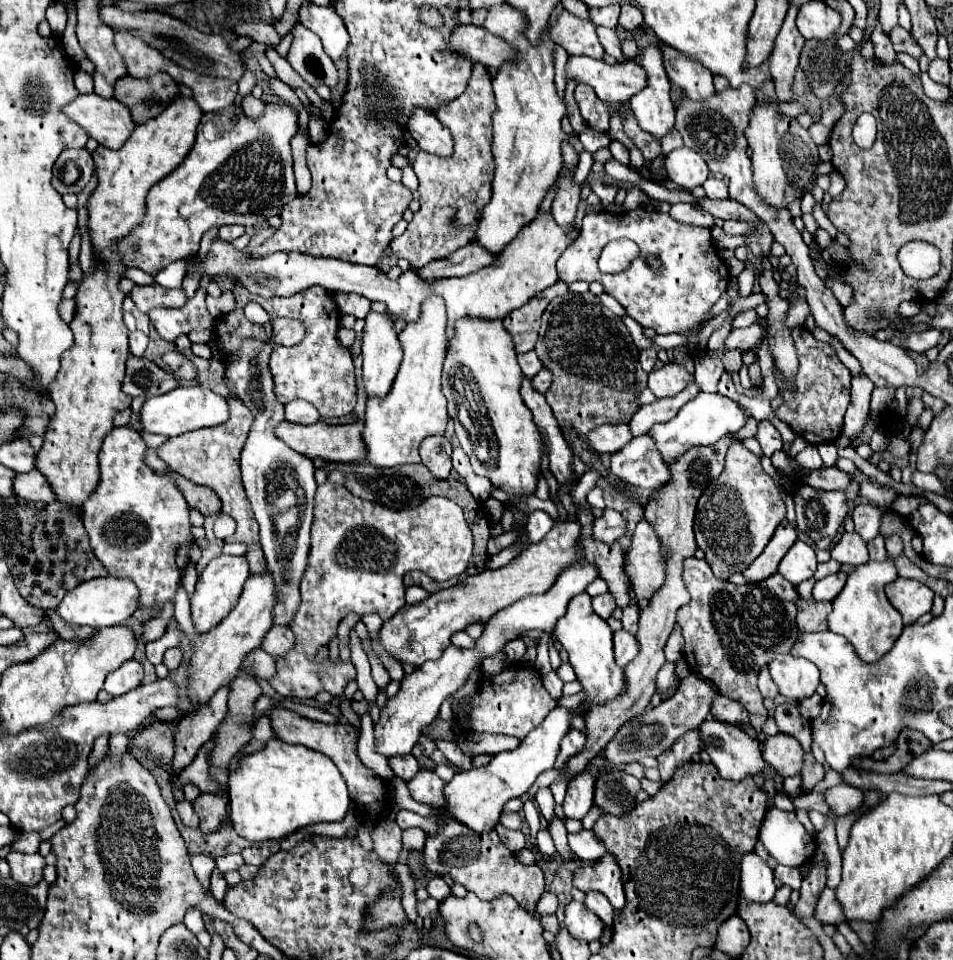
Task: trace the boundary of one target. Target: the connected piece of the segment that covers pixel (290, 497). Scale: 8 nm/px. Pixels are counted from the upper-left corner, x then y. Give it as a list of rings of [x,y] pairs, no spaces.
[[[243,339],[239,349],[233,353],[235,359],[229,359],[229,363],[225,363],[225,377],[233,383],[235,387],[235,397],[251,409],[255,421],[251,425],[249,437],[245,441],[243,453],[241,453],[241,473],[243,473],[243,485],[245,485],[245,493],[247,499],[253,505],[255,511],[255,519],[259,523],[259,535],[261,535],[261,545],[263,545],[263,553],[267,559],[267,567],[275,579],[275,607],[273,607],[273,623],[275,625],[285,625],[289,627],[299,605],[301,605],[301,595],[299,595],[299,581],[303,577],[305,571],[305,563],[307,563],[307,555],[309,555],[309,527],[313,523],[313,495],[317,489],[315,483],[315,467],[311,463],[309,457],[293,451],[291,447],[287,447],[281,439],[275,437],[275,425],[279,425],[283,421],[283,405],[275,399],[273,393],[273,377],[269,373],[269,355],[273,351],[271,343],[263,343],[259,339]]]

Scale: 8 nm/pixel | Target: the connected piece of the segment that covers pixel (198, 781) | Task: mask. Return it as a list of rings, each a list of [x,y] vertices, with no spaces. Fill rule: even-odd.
[[[213,739],[205,747],[199,749],[199,755],[193,759],[193,763],[187,767],[187,771],[183,771],[174,781],[173,786],[183,788],[187,781],[191,781],[201,789],[201,793],[215,793],[215,781],[209,779],[209,775],[207,775],[207,759],[212,749]]]

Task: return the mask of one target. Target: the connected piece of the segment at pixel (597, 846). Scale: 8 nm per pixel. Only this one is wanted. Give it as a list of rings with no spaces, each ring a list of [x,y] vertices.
[[[581,829],[579,833],[569,833],[569,847],[585,863],[597,861],[607,851],[605,843],[595,833],[585,829]]]

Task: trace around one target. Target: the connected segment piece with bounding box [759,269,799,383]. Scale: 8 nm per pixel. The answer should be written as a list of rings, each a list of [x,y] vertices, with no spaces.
[[[763,269],[759,273],[759,285],[761,293],[765,295],[765,305],[769,307],[769,313],[765,317],[765,331],[769,335],[769,351],[775,363],[775,369],[779,369],[781,375],[787,377],[789,383],[793,383],[793,375],[799,369],[797,351],[793,345],[791,329],[785,325],[789,301],[779,295],[779,285],[773,279],[773,269]]]

